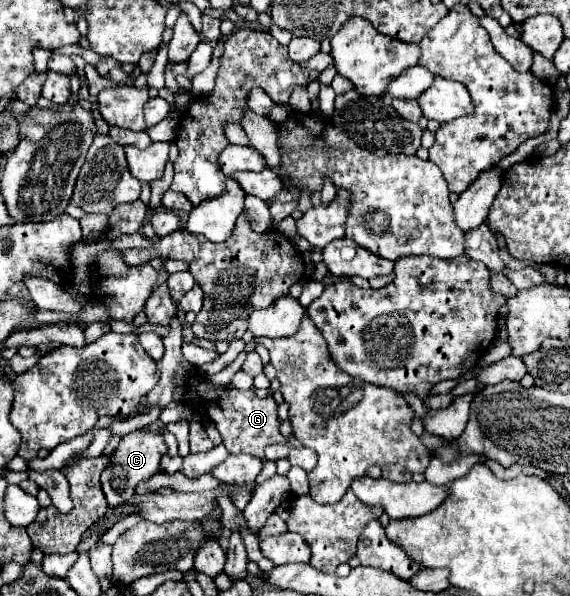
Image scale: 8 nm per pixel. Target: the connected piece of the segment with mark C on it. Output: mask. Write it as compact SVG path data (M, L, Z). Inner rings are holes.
M132 431L122 437L120 445L112 453L110 465L102 473L102 491L106 495L108 507L114 509L126 499L132 499L138 483L148 481L154 473L158 473L160 467L160 457L166 453L166 443L160 433L150 433L150 431Z

